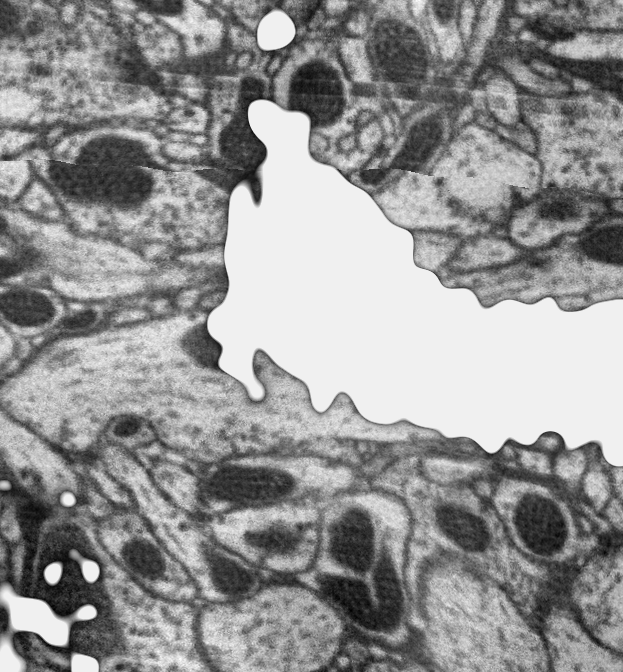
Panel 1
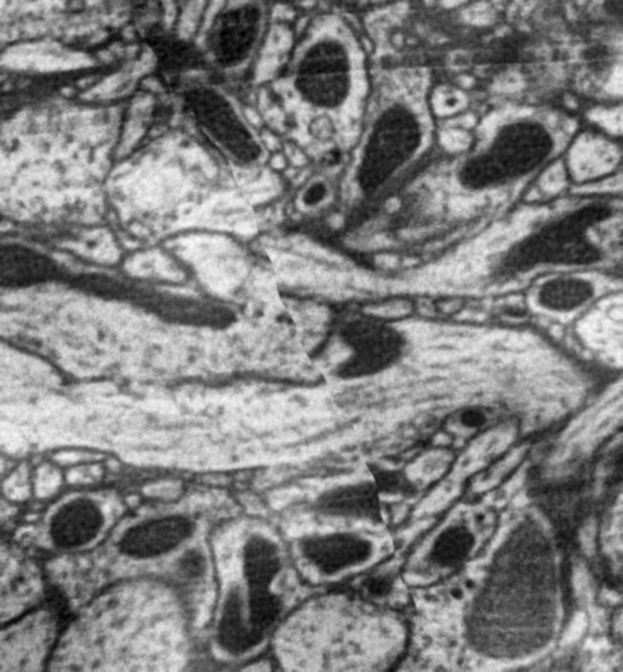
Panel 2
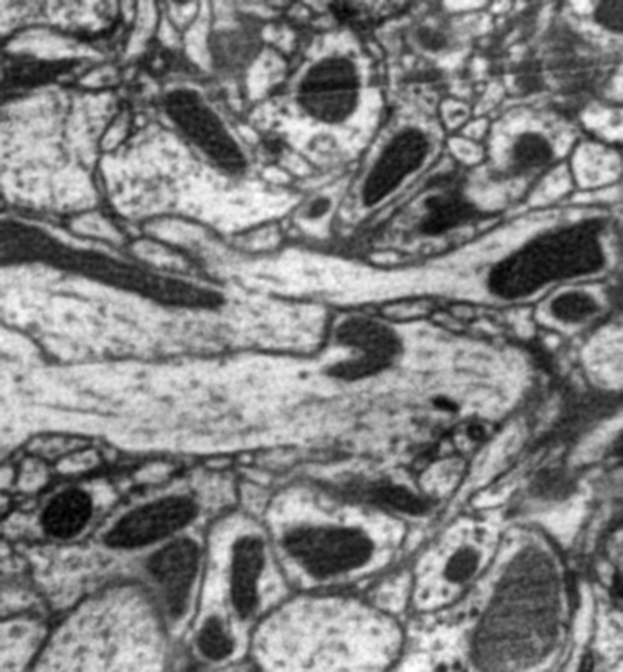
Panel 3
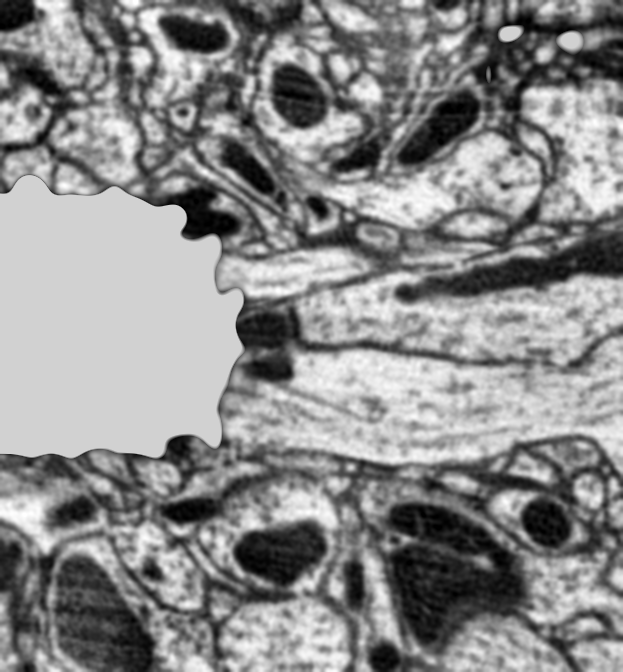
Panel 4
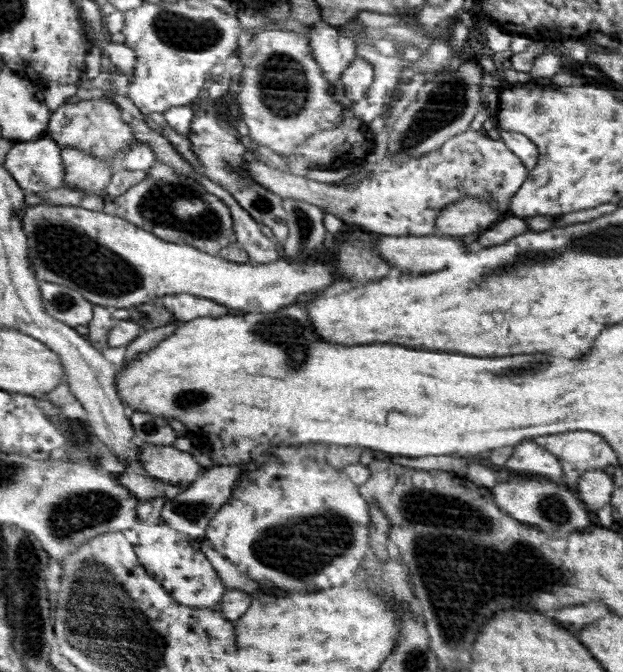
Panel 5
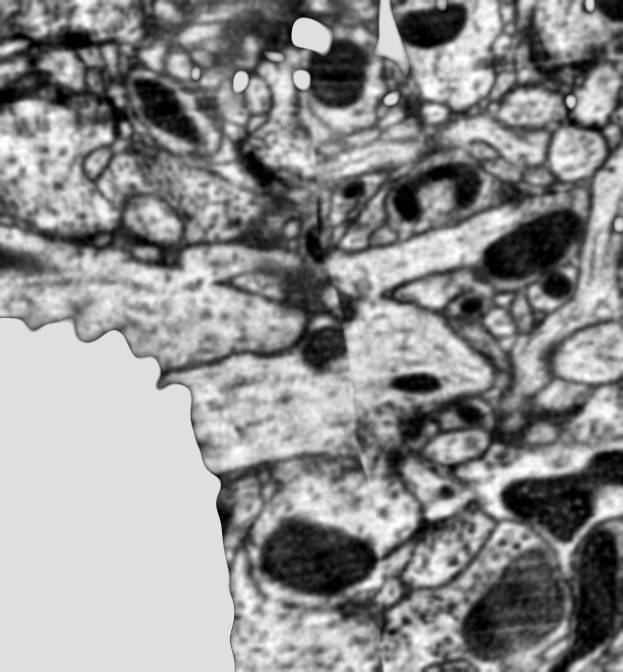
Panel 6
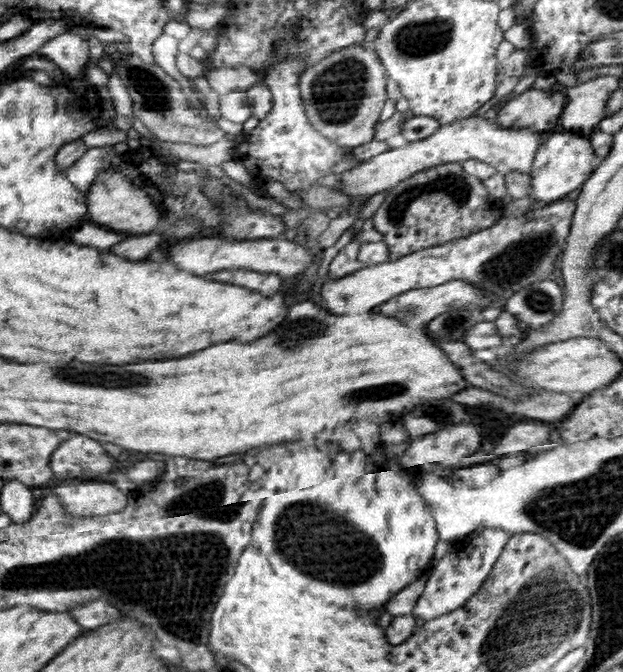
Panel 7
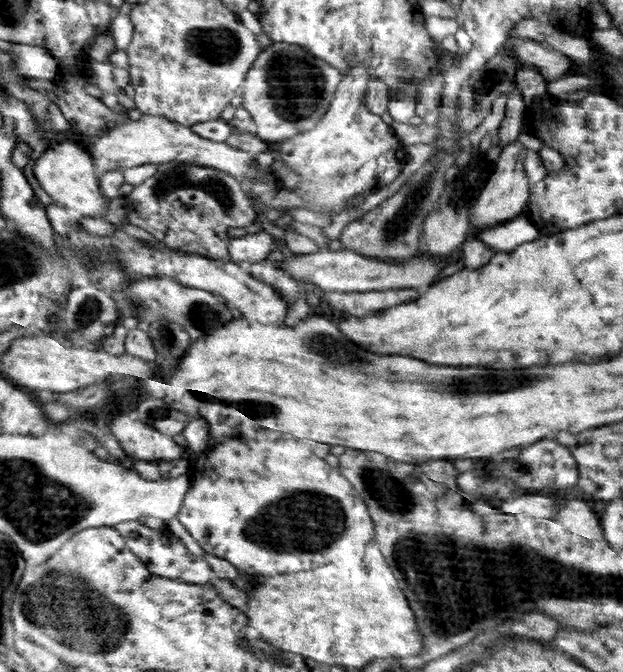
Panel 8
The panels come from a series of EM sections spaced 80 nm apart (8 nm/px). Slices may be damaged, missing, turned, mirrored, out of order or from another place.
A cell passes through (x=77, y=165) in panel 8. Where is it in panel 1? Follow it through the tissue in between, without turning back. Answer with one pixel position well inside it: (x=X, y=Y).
(x=5, y=173)

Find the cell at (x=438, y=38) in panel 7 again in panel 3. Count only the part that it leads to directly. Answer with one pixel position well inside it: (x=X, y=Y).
(x=448, y=41)

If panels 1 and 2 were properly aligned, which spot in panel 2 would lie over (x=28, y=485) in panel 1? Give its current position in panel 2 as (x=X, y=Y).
(x=576, y=475)

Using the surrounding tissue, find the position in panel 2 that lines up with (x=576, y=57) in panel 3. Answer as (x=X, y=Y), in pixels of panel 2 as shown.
(x=581, y=48)

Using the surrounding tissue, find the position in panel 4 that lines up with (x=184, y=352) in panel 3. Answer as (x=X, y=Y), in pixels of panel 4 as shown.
(x=428, y=355)

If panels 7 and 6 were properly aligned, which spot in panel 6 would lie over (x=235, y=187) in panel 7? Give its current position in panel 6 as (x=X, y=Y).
(x=241, y=191)

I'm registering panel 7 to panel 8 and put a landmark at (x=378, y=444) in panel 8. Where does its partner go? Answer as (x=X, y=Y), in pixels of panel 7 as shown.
(x=239, y=437)

